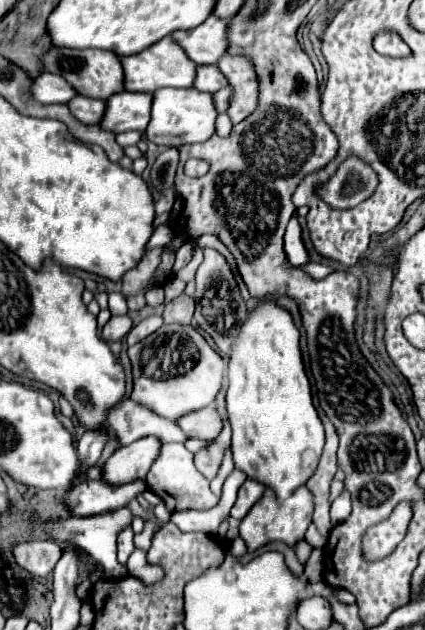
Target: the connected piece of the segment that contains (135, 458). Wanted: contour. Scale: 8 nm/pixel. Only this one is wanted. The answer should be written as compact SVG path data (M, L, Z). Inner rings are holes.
M144 436L128 446L118 448L104 464L104 480L112 484L146 478L152 462L158 458L162 442L154 436Z

